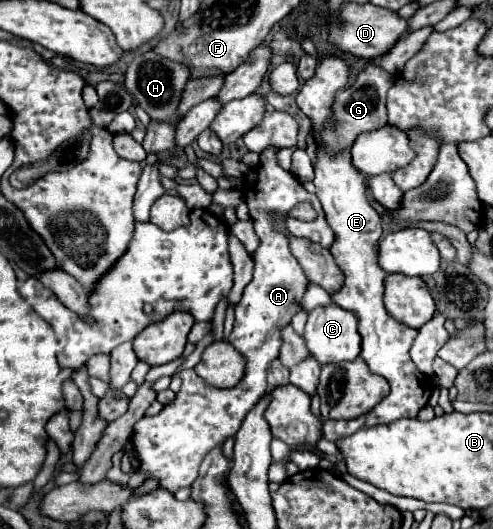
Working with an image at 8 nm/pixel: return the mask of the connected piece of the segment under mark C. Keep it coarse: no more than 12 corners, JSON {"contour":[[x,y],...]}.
{"contour":[[335,302],[309,312],[305,342],[319,364],[355,360],[357,316]]}

